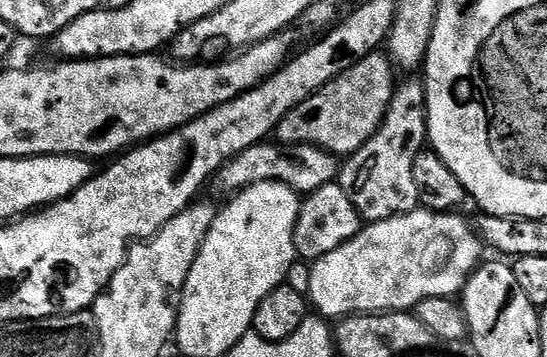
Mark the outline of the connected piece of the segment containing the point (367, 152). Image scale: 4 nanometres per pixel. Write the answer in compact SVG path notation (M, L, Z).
M406 76L409 78L394 88L383 123L375 135L371 135L363 147L348 154L346 161L349 162L340 166L339 184L347 199L351 199L351 207L355 207L362 222L386 221L418 208L414 178L415 155L426 148L429 128L425 83L420 76L415 76Z

